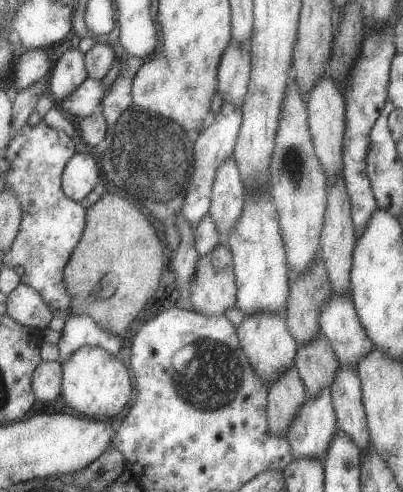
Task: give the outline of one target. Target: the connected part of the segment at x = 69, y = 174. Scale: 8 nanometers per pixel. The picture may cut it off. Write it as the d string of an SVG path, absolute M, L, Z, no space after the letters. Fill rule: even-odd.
M75 153L65 164L61 187L63 193L74 202L79 203L93 189L99 178L97 162L89 153Z

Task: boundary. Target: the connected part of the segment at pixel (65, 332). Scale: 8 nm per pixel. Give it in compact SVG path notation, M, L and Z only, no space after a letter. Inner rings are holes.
M69 315L60 334L59 342L56 344L59 364L65 363L82 347L101 347L108 354L117 356L122 344L121 337L103 331L91 318L84 315Z

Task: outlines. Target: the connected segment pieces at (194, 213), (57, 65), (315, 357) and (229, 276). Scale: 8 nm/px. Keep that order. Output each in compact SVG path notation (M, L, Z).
M223 102L219 113L214 115L214 122L208 128L203 128L203 130L196 134L195 142L192 144L193 162L190 184L180 209L180 216L186 219L186 222L193 230L201 221L201 218L206 216L206 213L209 211L217 168L220 166L220 163L224 162L224 159L230 158L233 155L241 118L242 113L239 109Z
M76 46L71 47L54 63L48 77L50 98L55 103L63 101L88 78L84 68L84 54Z
M319 332L308 344L297 345L294 368L305 390L307 398L316 398L323 388L329 387L340 368L333 355L330 343Z
M225 244L199 257L195 277L187 288L187 295L198 314L213 317L223 315L236 304L236 283L232 255Z

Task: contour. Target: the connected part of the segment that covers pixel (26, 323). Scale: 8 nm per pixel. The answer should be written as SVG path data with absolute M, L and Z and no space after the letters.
M22 283L6 295L5 305L7 316L19 326L43 330L53 317L43 298Z

